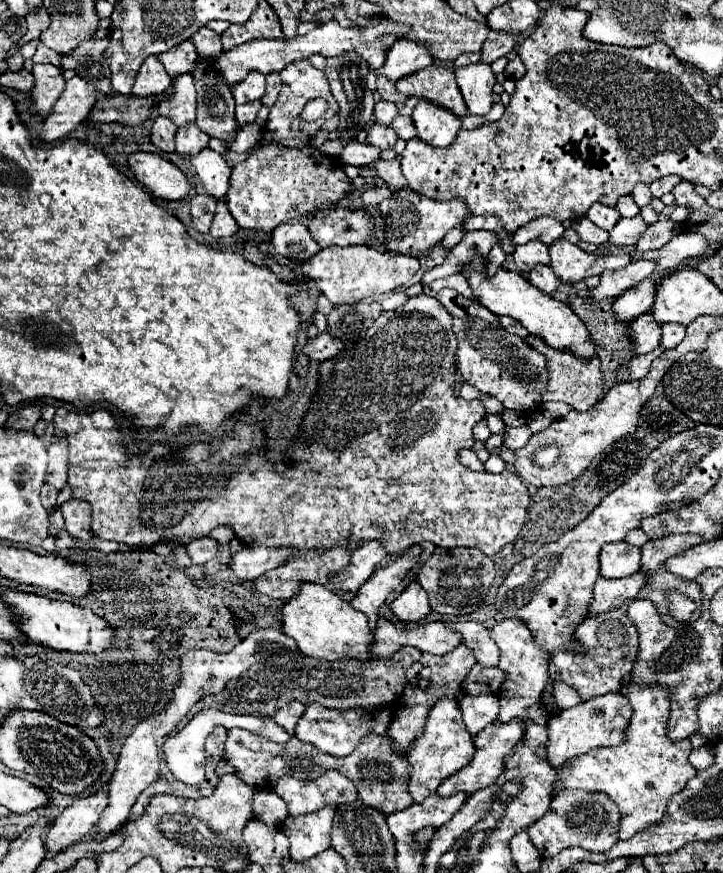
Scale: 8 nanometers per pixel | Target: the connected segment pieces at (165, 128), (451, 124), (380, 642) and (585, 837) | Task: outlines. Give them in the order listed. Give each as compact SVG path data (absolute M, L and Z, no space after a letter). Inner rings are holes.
M159 115L151 129L151 143L161 151L175 151L175 131L177 131L175 123Z
M419 101L411 117L419 139L435 147L447 147L461 127L461 119L457 115L451 115L445 107L435 107L435 103L427 101Z
M379 619L375 629L375 639L371 643L371 655L377 659L389 659L399 649L411 645L419 651L433 655L445 655L461 643L461 636L440 622L391 623L389 619Z
M559 791L549 811L527 829L527 835L531 837L535 849L543 857L553 857L565 847L583 847L587 851L607 851L617 841L619 831L619 809L615 803L601 795L601 793L585 793L585 791Z

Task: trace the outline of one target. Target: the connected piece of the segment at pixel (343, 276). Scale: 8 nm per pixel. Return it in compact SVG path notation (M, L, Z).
M367 245L321 249L303 265L303 273L315 281L315 285L333 305L357 303L363 297L393 291L405 285L417 273L417 269L419 269L419 261L415 257L379 253Z

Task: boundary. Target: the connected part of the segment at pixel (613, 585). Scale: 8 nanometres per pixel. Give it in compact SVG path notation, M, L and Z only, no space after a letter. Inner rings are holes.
M637 571L635 575L623 577L623 579L603 579L599 577L595 583L595 591L593 591L593 603L589 609L589 615L597 615L609 609L619 607L621 603L629 601L631 597L635 599L639 593L639 587L643 587L643 583L647 583L647 573L645 571Z

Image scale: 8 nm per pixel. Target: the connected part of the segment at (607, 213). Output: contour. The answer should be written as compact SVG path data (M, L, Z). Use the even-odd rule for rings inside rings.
M601 203L591 205L591 209L587 211L587 219L591 219L597 227L607 229L607 231L611 231L615 227L619 217L621 215L615 211L615 207L607 207L607 205L601 205Z

